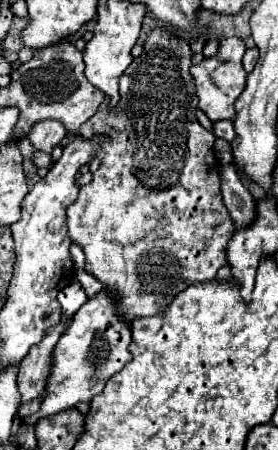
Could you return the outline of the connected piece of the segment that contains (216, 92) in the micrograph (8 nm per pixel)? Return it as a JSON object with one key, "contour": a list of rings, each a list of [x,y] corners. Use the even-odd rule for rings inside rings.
{"contour":[[[226,38],[220,42],[220,50],[212,58],[204,58],[202,64],[192,66],[190,72],[196,82],[196,96],[198,96],[198,106],[200,110],[206,112],[206,116],[212,122],[218,120],[232,120],[236,116],[234,102],[242,94],[244,84],[246,84],[246,70],[242,66],[242,56],[246,52],[246,44],[240,38]]]}

